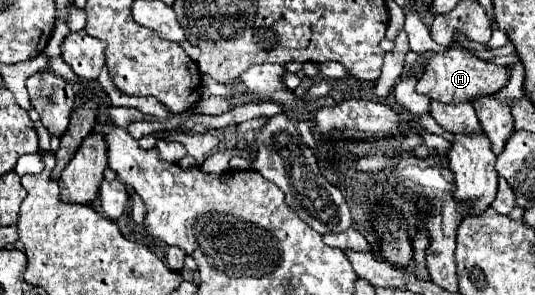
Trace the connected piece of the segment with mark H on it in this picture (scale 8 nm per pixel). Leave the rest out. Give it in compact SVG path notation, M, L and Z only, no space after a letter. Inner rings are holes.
M454 42L444 52L430 58L424 74L418 80L416 90L418 90L418 94L426 94L432 100L454 104L454 102L462 102L462 100L472 100L474 96L482 96L482 94L496 94L498 90L502 90L506 86L506 78L508 78L508 74L504 70L504 66L486 62L486 60L474 56L468 48Z

